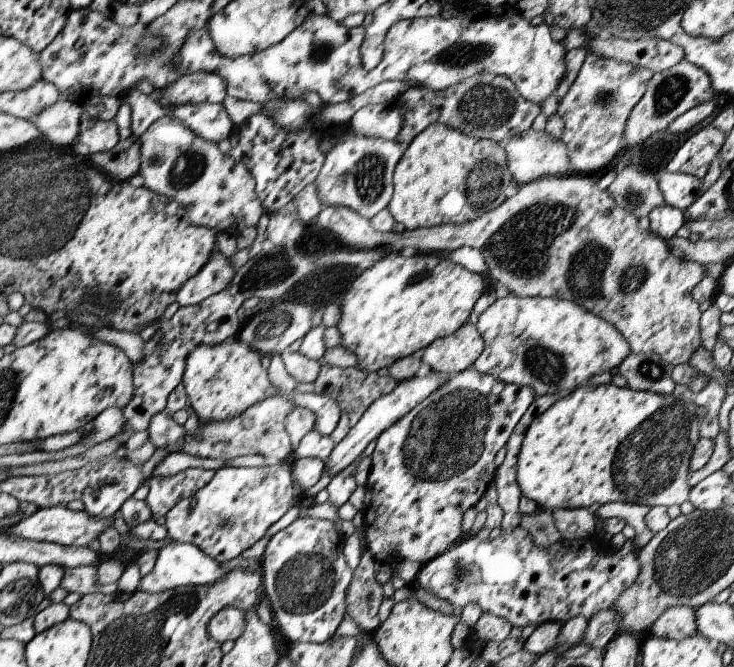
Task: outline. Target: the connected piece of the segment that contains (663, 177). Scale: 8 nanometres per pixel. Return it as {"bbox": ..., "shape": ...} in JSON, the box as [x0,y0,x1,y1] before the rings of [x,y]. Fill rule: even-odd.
{"bbox":[657,171,705,211],"shape":[[[664,171],[657,177],[665,204],[683,211],[705,191],[702,179],[691,174]]]}

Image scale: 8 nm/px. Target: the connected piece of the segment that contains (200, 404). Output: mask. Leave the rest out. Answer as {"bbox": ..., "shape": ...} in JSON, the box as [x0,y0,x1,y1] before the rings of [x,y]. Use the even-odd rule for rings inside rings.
{"bbox":[183,336,275,423],"shape":[[[236,336],[224,340],[216,346],[198,346],[186,359],[183,384],[185,386],[188,407],[198,417],[200,423],[226,422],[244,414],[250,406],[275,395],[275,384],[269,379],[269,372],[262,367],[261,354],[252,350],[248,344],[242,344]]]}

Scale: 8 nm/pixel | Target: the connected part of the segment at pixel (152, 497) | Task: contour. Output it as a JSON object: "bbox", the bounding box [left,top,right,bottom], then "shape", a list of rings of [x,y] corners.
{"bbox":[145,468,215,520],"shape":[[[187,468],[168,478],[148,479],[149,493],[145,499],[150,507],[152,520],[158,520],[166,516],[169,510],[176,506],[177,502],[184,498],[193,499],[197,490],[206,486],[212,480],[215,470],[204,468]]]}

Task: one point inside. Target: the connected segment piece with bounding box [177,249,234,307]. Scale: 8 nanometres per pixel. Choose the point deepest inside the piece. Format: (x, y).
(218, 273)

